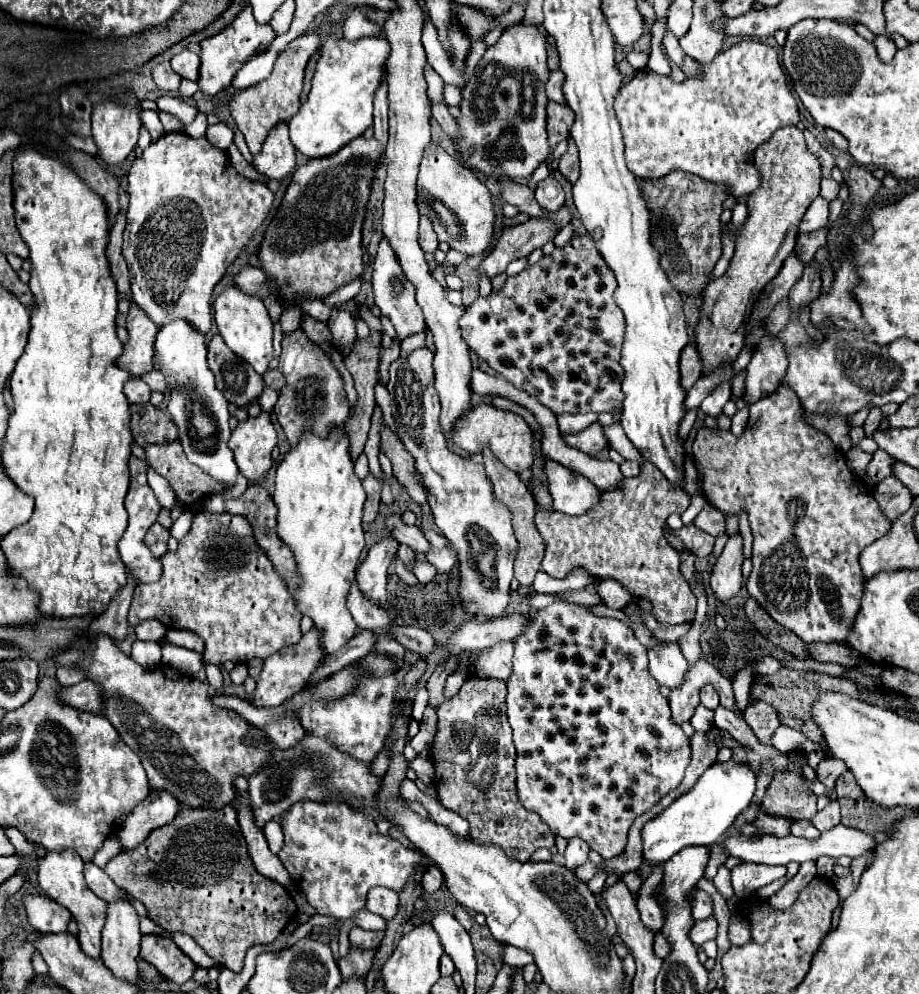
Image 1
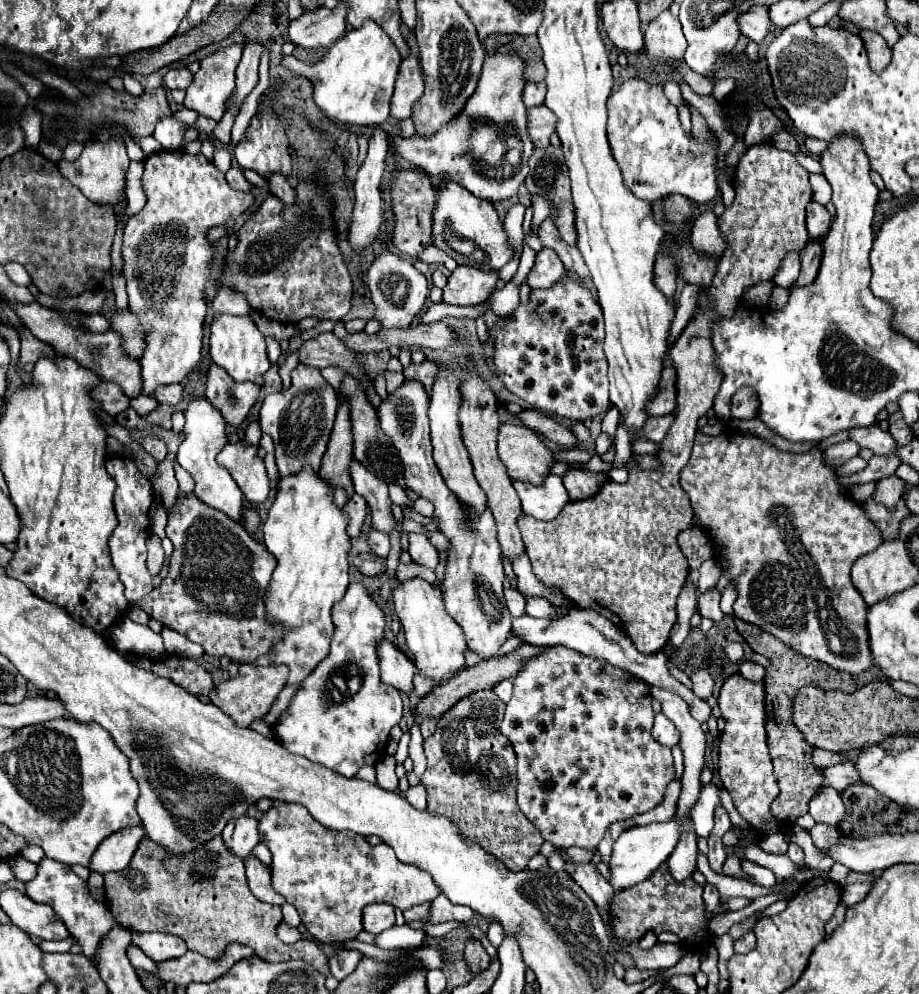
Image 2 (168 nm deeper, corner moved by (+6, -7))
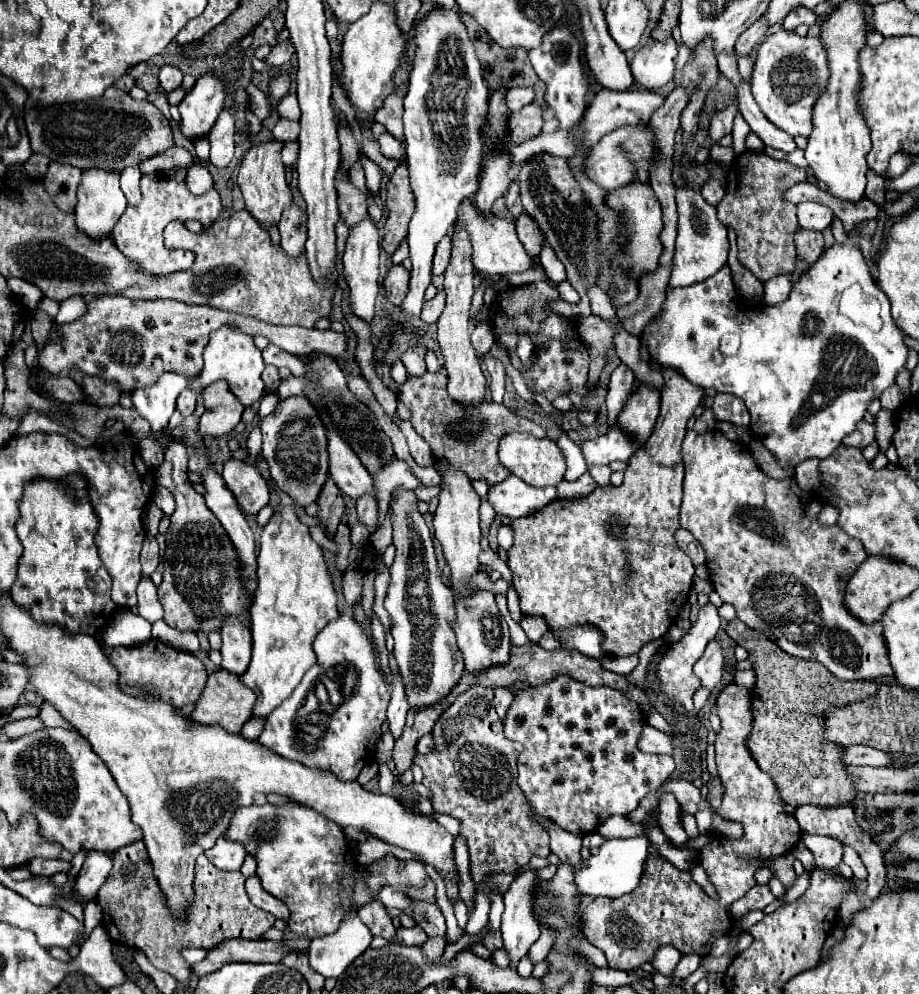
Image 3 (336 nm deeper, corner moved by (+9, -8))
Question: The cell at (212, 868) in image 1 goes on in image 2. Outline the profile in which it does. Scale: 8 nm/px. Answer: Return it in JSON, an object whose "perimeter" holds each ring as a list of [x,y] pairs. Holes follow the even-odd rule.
{"perimeter":[[[222,835],[212,837],[210,841],[202,843],[194,851],[186,853],[186,857],[180,859],[180,855],[172,855],[164,851],[162,845],[154,843],[150,837],[144,837],[124,871],[112,871],[104,875],[104,891],[106,891],[106,905],[116,915],[116,921],[134,931],[164,931],[174,933],[182,937],[190,951],[204,955],[210,961],[218,961],[224,957],[224,951],[230,943],[240,943],[253,949],[254,953],[268,962],[286,962],[301,959],[314,965],[322,975],[330,975],[328,957],[320,949],[320,945],[312,939],[300,939],[294,945],[286,945],[276,937],[276,927],[282,921],[282,909],[278,905],[264,903],[256,899],[248,891],[246,875],[244,875],[244,863],[236,855],[230,853],[228,845],[224,843]]]}

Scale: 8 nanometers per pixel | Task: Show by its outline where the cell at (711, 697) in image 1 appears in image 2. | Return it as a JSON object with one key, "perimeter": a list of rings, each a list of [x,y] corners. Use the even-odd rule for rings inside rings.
{"perimeter":[[[698,669],[690,679],[692,679],[692,683],[694,683],[692,691],[694,691],[696,697],[700,697],[700,699],[708,699],[708,697],[712,697],[714,681],[712,681],[712,677],[710,677],[710,673],[708,673],[706,669]]]}

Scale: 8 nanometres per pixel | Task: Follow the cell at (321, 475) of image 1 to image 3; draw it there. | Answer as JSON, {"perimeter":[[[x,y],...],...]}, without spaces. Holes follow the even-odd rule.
{"perimeter":[[[281,508],[281,512],[273,514],[261,534],[261,550],[257,556],[257,576],[259,588],[255,594],[255,602],[251,606],[251,634],[253,634],[253,658],[249,668],[239,676],[241,682],[257,694],[257,702],[253,706],[253,718],[267,718],[301,682],[301,676],[315,664],[315,652],[311,648],[313,638],[325,624],[339,616],[337,612],[337,596],[331,584],[331,576],[327,572],[327,564],[323,560],[321,548],[313,542],[309,528],[297,520],[293,508]]]}

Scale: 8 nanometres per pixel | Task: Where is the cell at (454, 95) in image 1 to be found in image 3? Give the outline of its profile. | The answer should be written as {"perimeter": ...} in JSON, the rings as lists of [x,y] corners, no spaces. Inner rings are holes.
{"perimeter":[[[287,40],[287,42],[283,42],[283,44],[273,46],[273,48],[271,48],[271,54],[269,54],[269,56],[265,56],[265,58],[263,58],[263,62],[265,62],[265,64],[269,64],[269,66],[273,66],[273,68],[279,68],[281,64],[289,62],[293,54],[295,54],[295,52],[293,52],[293,46],[291,46],[291,44],[289,44],[289,40]]]}

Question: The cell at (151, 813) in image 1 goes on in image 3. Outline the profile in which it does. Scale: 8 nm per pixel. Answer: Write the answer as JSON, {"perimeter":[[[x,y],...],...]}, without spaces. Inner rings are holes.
{"perimeter":[[[89,852],[83,868],[77,874],[77,880],[73,882],[73,890],[77,892],[77,896],[81,896],[85,902],[95,900],[97,890],[105,882],[109,870],[111,860],[107,852]]]}

